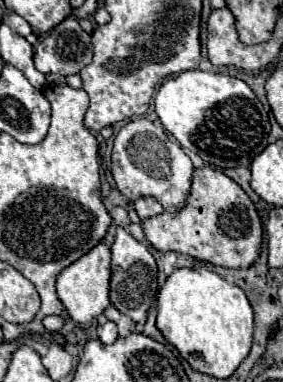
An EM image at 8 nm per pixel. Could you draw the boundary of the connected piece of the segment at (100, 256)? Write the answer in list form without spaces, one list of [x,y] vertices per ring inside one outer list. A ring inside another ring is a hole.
[[[99,241],[89,253],[79,257],[57,277],[57,295],[63,301],[69,317],[81,327],[87,327],[93,317],[101,315],[109,305],[109,283],[111,283],[111,249],[105,241]]]

